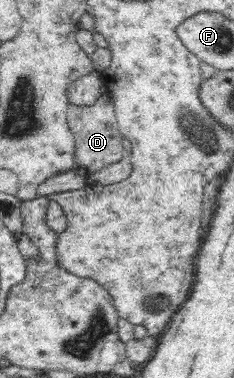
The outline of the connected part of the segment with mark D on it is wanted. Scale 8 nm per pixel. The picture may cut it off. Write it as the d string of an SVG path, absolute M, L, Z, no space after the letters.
M101 95L91 106L70 104L66 116L75 139L72 170L77 174L91 179L107 165L127 158L127 153L123 149L123 137L116 122L114 105L107 95Z

